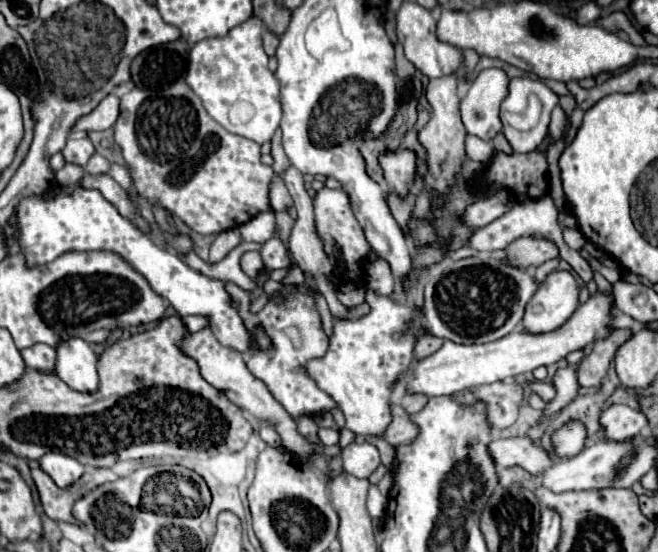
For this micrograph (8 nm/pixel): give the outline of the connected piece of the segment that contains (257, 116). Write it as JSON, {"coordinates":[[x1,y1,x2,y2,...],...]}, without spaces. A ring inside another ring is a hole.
{"coordinates":[[249,17,245,23,233,27,225,37,209,37,191,47,185,83,201,97,207,113,223,125,229,133,247,137,259,145,271,141,281,121,279,81,267,67,267,53,263,51,263,21]]}

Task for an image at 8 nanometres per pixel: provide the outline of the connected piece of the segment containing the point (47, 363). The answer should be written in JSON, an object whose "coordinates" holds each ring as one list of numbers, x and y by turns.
{"coordinates":[[37,343,27,349,21,349,21,357,27,367,33,367,45,373,55,373,55,349,49,345]]}

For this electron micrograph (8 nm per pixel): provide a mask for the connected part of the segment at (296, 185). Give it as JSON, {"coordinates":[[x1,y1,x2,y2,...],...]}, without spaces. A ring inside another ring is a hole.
{"coordinates":[[291,165,291,167,287,167,287,171,283,173,283,181,285,181,285,187,289,189,289,193,291,193,293,201,295,201,295,209,297,209,297,221,295,221,295,227,293,227,293,233,291,233,291,235,295,235,297,239,291,239,291,241,289,241,289,247,291,247,291,251,293,251,293,257,295,257,295,261,297,261,297,265,299,265,299,269,301,269,303,273,313,275,313,279,315,279,315,283,317,283,317,289,319,289,319,291,323,293,323,297,327,299,333,317,345,317,345,315,347,315,347,307,337,299,335,289,333,289,333,285,331,285,331,281,329,281,329,275,331,275,333,265,331,265,331,261,327,259,325,251,321,249,321,237,317,237,317,227,315,227,315,217,313,217,313,199,307,195,307,191,305,191,305,187,303,187,303,175,301,175,297,169,293,169,293,165]]}

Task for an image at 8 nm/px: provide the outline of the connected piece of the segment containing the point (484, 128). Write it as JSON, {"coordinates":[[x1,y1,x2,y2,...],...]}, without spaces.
{"coordinates":[[483,69,461,99,461,117,467,133,491,141,501,131,499,107,509,95,509,77,503,69]]}

